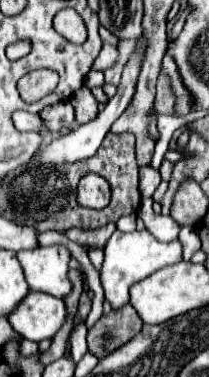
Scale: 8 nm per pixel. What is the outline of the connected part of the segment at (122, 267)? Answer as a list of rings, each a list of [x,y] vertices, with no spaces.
[[[116,229],[104,247],[104,263],[100,269],[100,281],[104,287],[104,295],[110,301],[112,309],[120,309],[120,305],[128,303],[128,289],[136,281],[152,275],[154,271],[158,271],[162,267],[174,265],[178,261],[182,261],[182,245],[178,241],[160,243],[146,229],[132,231],[132,233],[124,233],[124,231]]]

